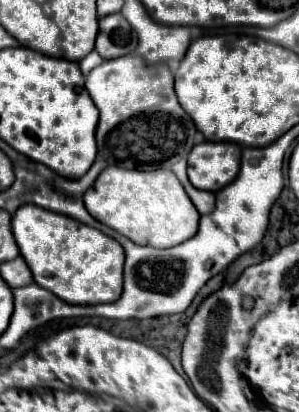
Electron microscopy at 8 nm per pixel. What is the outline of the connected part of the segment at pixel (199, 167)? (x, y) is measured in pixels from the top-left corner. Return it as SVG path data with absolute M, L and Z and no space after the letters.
M202 142L188 156L188 178L196 188L218 192L240 170L240 146L232 142Z

